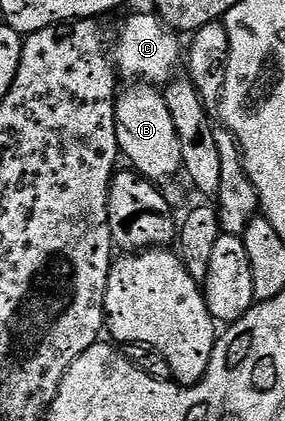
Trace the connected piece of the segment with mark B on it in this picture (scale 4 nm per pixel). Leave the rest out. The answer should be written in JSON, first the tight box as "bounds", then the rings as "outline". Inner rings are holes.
{"bounds":[114,84,182,184],"outline":[[[130,84],[126,91],[117,95],[114,103],[114,119],[116,120],[116,140],[121,157],[126,158],[131,167],[143,178],[155,184],[162,184],[165,178],[182,170],[180,156],[180,140],[176,136],[176,128],[172,124],[172,116],[168,113],[168,104],[161,93],[158,94],[153,85]]]}

